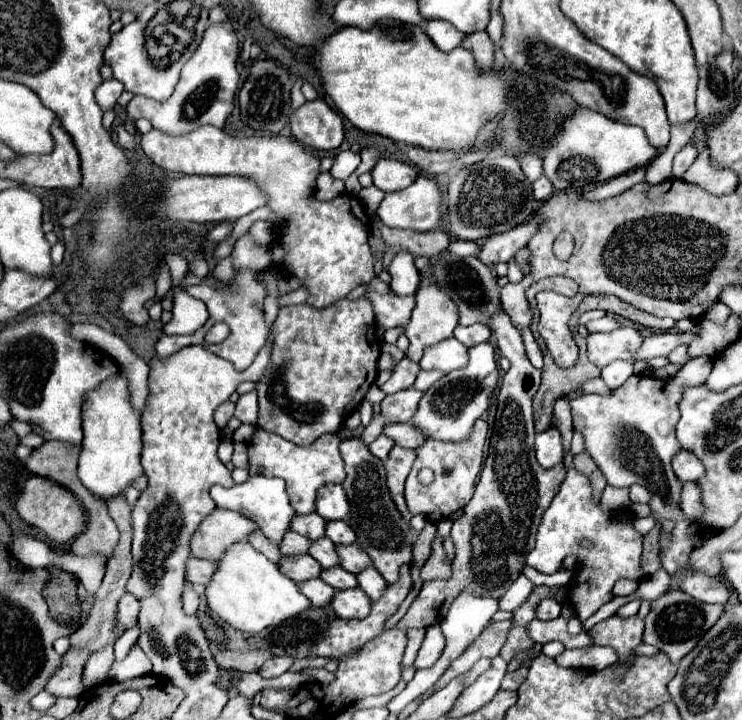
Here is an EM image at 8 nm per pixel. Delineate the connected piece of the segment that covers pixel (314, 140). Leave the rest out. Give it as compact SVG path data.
M325 99L305 101L291 113L291 133L303 145L317 151L333 151L343 139L341 117L325 103Z

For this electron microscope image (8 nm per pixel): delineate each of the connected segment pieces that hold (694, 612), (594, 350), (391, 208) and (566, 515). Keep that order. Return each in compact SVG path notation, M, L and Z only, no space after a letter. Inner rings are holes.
M667 591L659 599L651 601L651 611L645 617L645 639L643 641L647 645L653 645L665 651L671 661L679 663L681 657L685 657L699 643L699 639L715 625L721 613L723 613L723 605L701 603L683 591Z
M621 327L611 333L591 333L587 337L587 355L591 363L595 363L597 367L605 367L615 359L631 361L639 345L639 331L633 327Z
M419 175L411 187L387 193L377 213L389 227L433 231L441 219L441 187L435 179Z
M571 467L551 507L543 515L537 533L537 545L527 555L525 565L551 575L557 572L557 563L563 563L567 555L575 555L579 567L573 575L573 593L569 593L569 601L577 617L591 617L601 605L613 599L611 589L617 579L629 577L639 581L645 577L639 565L641 541L643 537L635 531L633 519L625 511L603 511L601 503L593 501L589 479ZM583 537L593 541L593 547L581 547L579 541Z

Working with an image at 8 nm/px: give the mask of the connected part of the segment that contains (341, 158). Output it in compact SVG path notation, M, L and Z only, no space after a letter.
M341 151L339 155L335 155L335 163L333 163L333 167L331 167L329 173L331 173L335 179L345 181L345 179L359 167L359 163L361 163L359 153L353 153L353 151Z

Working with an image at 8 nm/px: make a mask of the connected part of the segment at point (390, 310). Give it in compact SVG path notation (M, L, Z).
M367 287L367 297L373 305L377 325L387 329L405 327L409 323L411 311L415 307L415 297L397 297L393 291L377 293L373 287Z

